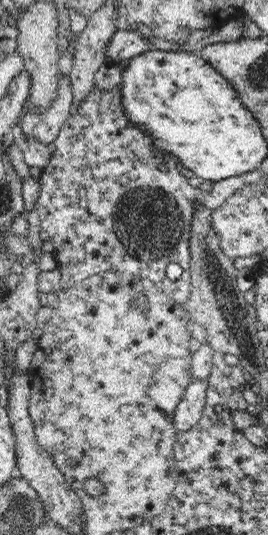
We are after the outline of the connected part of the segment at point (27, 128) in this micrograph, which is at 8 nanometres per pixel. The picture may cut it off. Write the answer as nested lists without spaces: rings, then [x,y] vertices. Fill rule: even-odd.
[[[61,77],[53,104],[44,113],[30,111],[23,115],[23,122],[18,126],[25,139],[37,139],[44,145],[51,144],[58,137],[63,124],[69,120],[72,102],[69,77]]]

